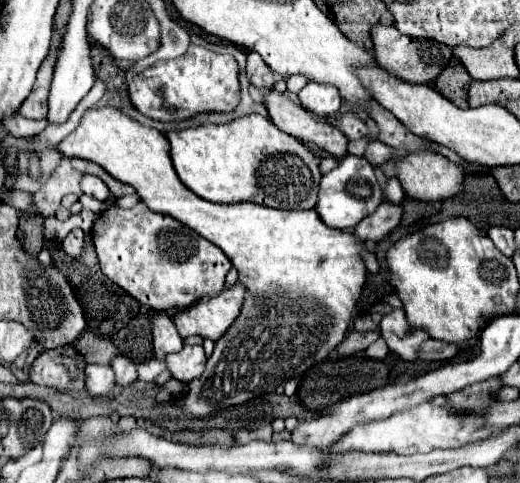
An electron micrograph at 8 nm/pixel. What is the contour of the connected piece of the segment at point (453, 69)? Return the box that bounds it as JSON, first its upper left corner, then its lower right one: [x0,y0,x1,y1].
[429,59,471,109]

